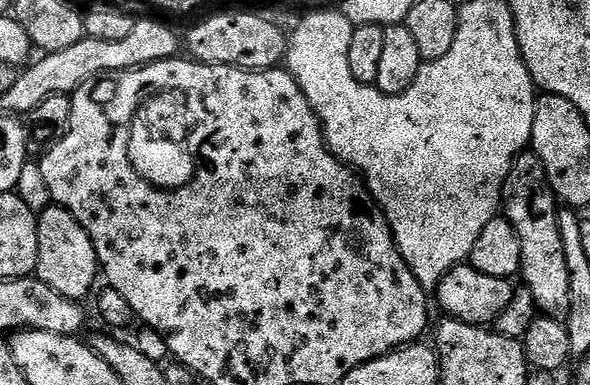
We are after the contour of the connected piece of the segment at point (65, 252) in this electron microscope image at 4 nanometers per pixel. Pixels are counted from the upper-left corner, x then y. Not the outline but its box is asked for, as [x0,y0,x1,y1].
[34,204,101,302]

